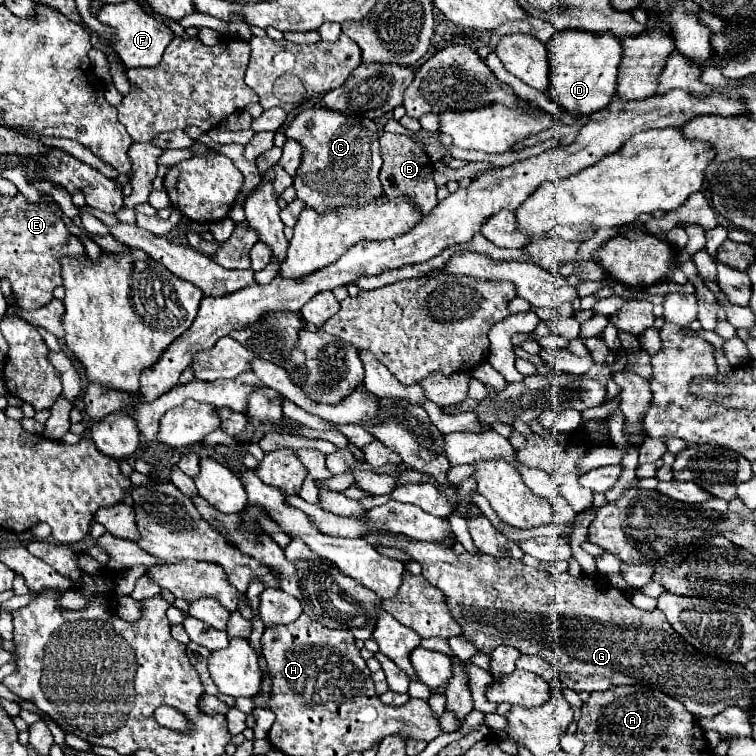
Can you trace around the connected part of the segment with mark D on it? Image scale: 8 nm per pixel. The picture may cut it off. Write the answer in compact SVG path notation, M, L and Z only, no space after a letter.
M564 29L548 41L550 91L548 95L572 115L590 115L604 109L616 93L616 73L622 59L620 41L610 35Z

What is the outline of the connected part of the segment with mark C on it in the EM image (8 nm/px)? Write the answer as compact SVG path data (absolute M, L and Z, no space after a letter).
M318 105L304 109L292 125L286 129L288 139L298 139L304 145L302 165L294 177L294 189L298 199L302 199L312 209L326 213L326 209L338 209L342 205L362 205L362 201L378 201L384 195L378 173L382 165L382 157L378 151L378 129L376 123L370 119L360 117L346 117L342 113L334 113L330 109L322 109Z

